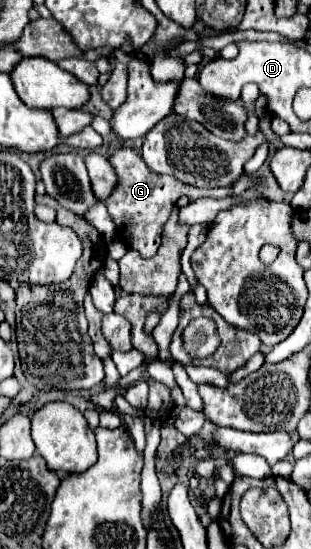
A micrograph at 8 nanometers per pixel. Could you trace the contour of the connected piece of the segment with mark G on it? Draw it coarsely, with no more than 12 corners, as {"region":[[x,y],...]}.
{"region":[[132,148],[110,158],[118,186],[106,200],[130,248],[151,258],[174,202],[200,190],[160,176]]}

